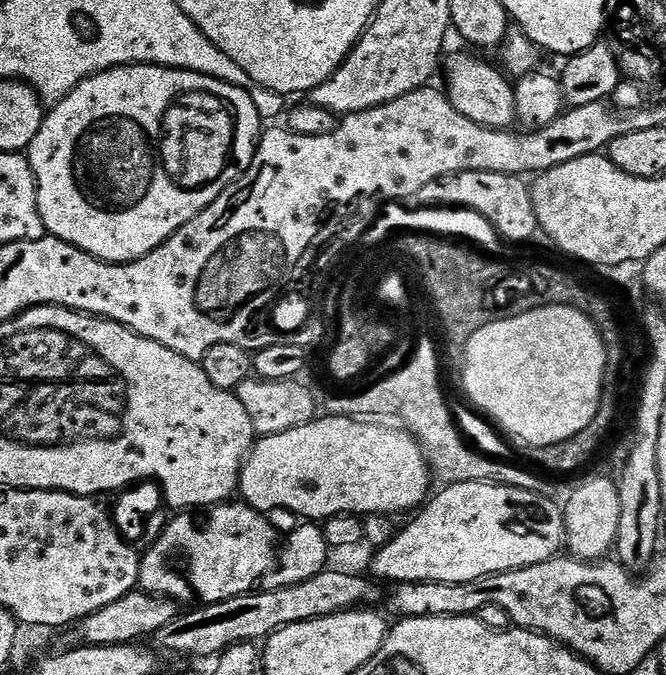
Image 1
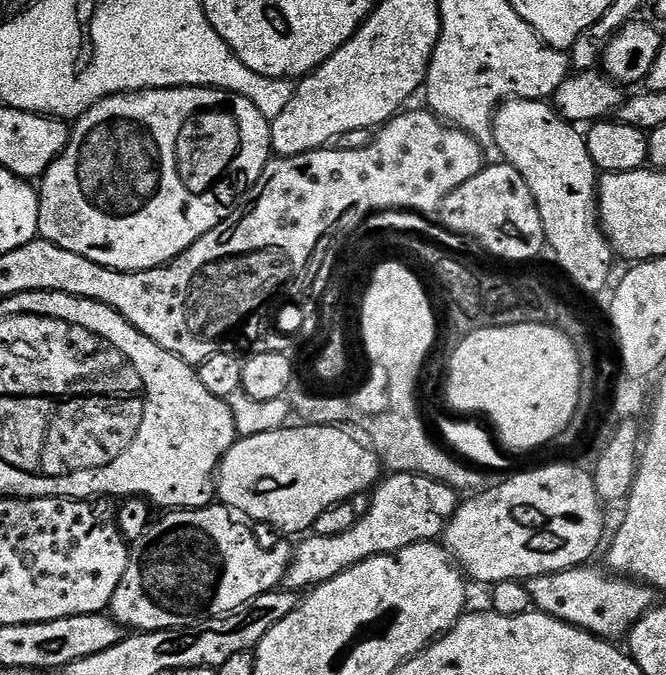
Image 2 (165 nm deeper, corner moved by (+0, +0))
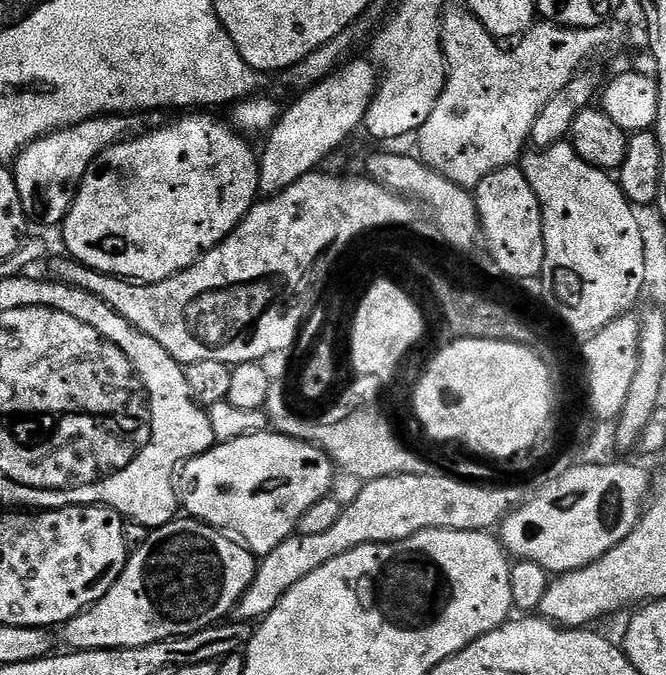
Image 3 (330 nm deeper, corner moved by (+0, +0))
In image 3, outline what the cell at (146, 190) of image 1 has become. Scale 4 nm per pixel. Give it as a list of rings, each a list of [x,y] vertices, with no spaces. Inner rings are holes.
[[[184,116],[174,124],[146,133],[125,138],[119,144],[112,144],[88,167],[87,174],[82,177],[75,189],[68,217],[64,219],[62,244],[71,259],[79,260],[81,264],[96,272],[104,272],[108,276],[131,278],[142,284],[153,284],[189,268],[195,260],[205,256],[214,246],[221,244],[240,225],[240,219],[252,208],[260,192],[260,165],[257,153],[255,151],[252,153],[252,148],[248,145],[251,143],[226,120],[224,122],[216,116]]]

